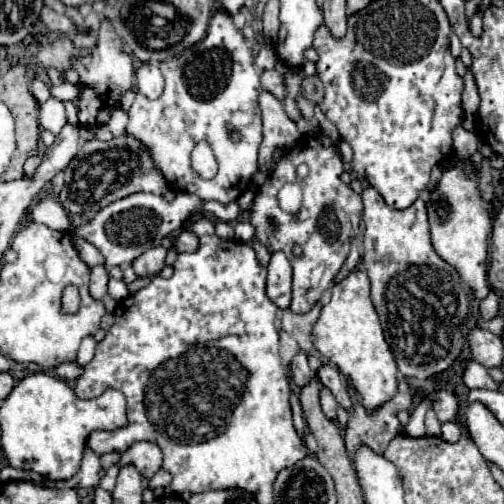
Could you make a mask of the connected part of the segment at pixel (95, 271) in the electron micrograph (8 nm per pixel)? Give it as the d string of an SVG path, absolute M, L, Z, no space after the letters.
M105 266L91 268L89 292L95 300L101 300L107 294L108 282L109 274L107 274Z

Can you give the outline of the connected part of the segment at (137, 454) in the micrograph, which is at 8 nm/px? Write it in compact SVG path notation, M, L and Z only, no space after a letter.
M135 442L127 452L121 454L119 460L119 466L129 466L129 464L133 464L141 476L151 480L163 464L161 448L153 442Z

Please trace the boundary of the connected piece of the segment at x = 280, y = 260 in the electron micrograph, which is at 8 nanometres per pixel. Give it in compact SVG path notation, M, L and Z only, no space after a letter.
M273 252L267 268L267 296L277 308L285 310L291 304L291 264L283 252Z

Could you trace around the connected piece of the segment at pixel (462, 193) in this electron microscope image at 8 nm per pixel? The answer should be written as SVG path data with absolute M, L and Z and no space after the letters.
M451 168L443 172L439 188L429 194L429 224L431 224L431 242L437 254L449 262L459 274L461 280L471 288L477 300L485 298L489 292L487 284L487 248L491 236L491 216L483 208L483 200L477 190L475 178L465 176L463 168Z

